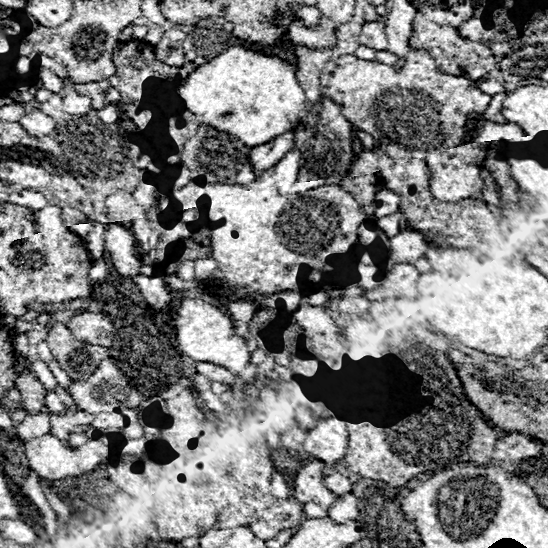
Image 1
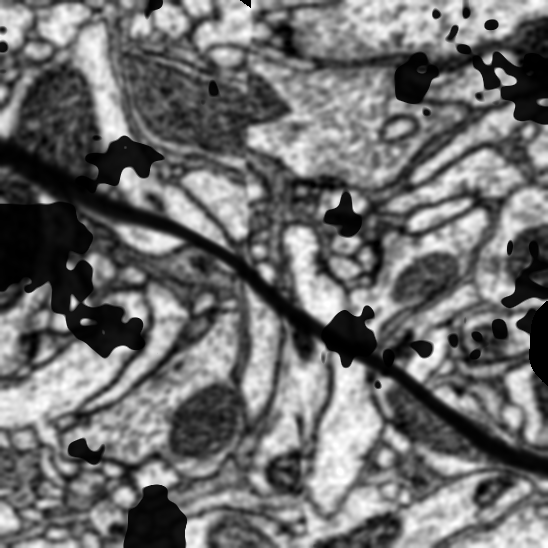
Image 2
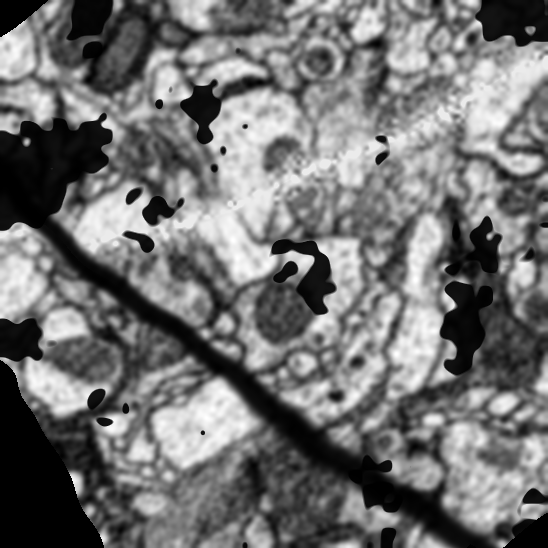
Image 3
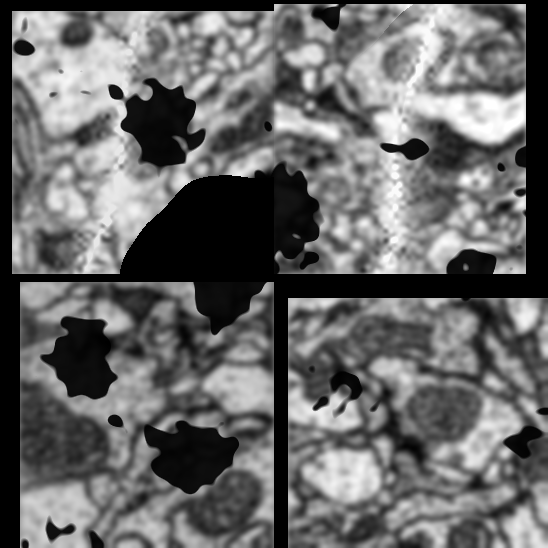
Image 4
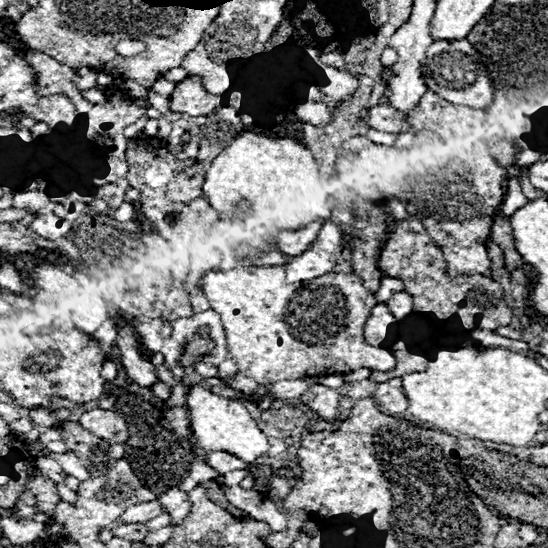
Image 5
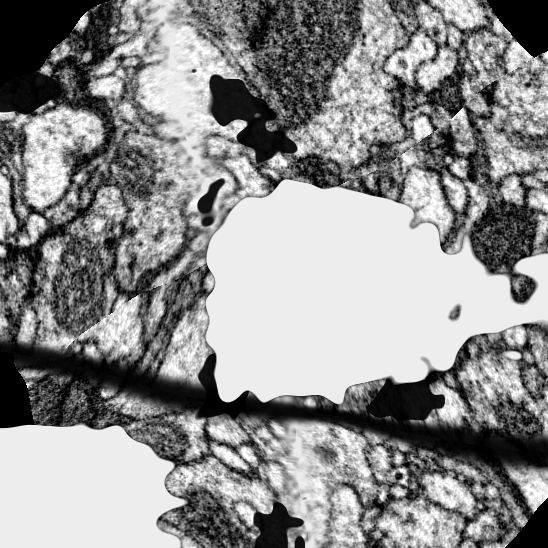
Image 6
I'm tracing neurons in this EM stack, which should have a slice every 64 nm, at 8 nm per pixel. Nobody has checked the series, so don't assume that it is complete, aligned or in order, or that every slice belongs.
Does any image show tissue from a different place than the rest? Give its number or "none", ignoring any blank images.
2

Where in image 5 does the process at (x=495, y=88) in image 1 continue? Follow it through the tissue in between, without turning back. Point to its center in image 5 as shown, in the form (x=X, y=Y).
(x=526, y=157)

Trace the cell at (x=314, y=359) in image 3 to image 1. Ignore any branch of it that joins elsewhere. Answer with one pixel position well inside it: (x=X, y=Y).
(x=326, y=336)

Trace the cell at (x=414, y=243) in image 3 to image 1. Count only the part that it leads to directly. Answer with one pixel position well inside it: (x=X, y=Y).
(x=204, y=333)

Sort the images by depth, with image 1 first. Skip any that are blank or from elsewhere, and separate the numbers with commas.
1, 5, 6, 4, 3

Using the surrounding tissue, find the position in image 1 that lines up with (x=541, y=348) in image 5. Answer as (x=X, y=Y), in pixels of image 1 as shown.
(x=546, y=259)

